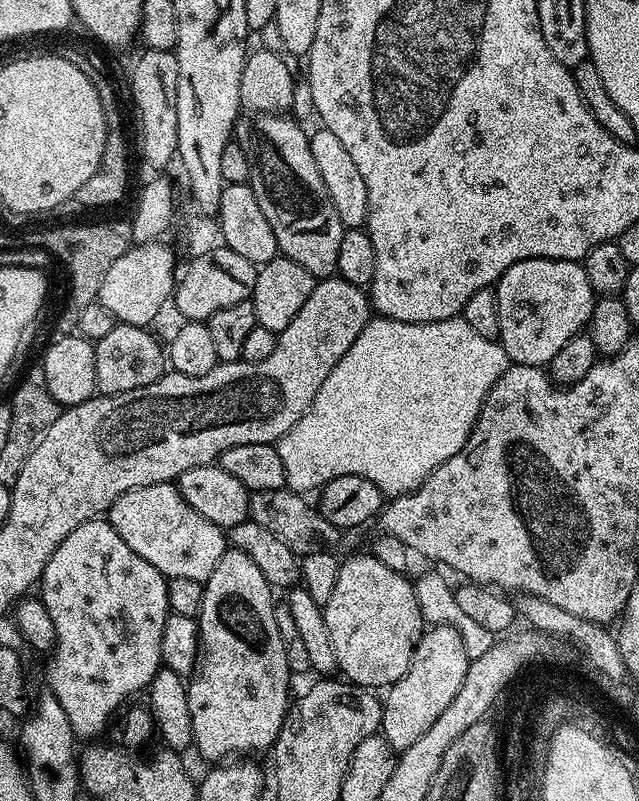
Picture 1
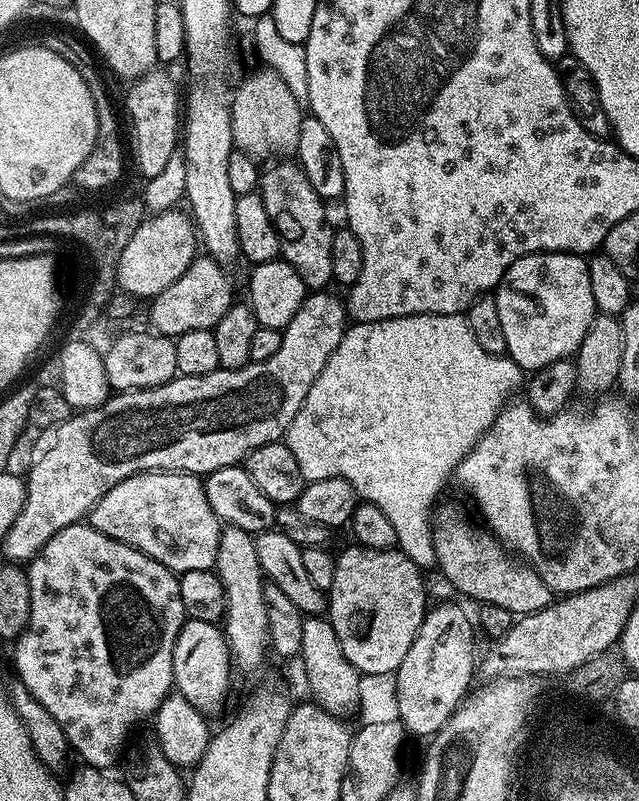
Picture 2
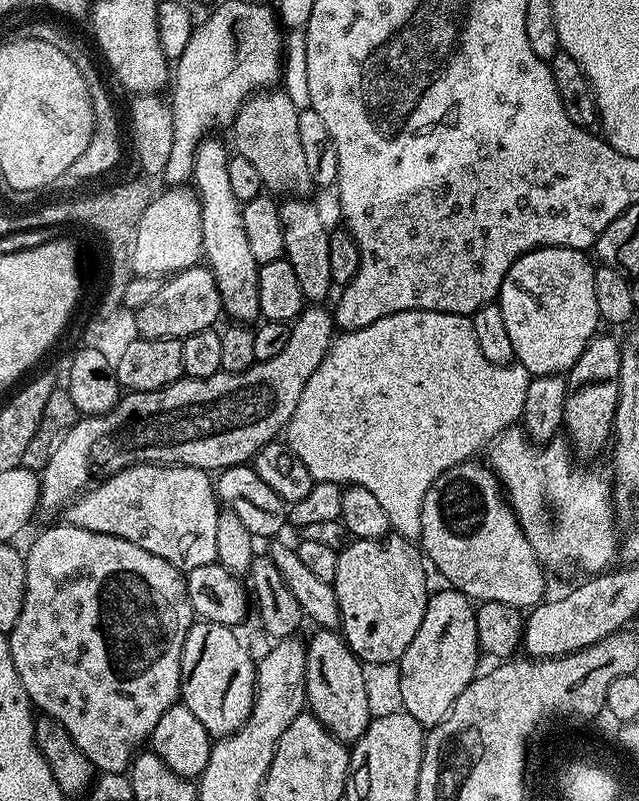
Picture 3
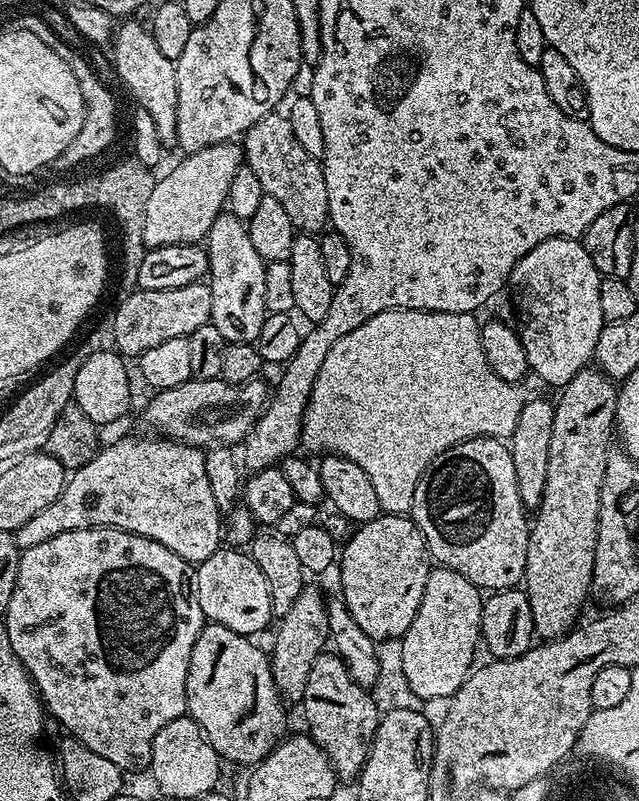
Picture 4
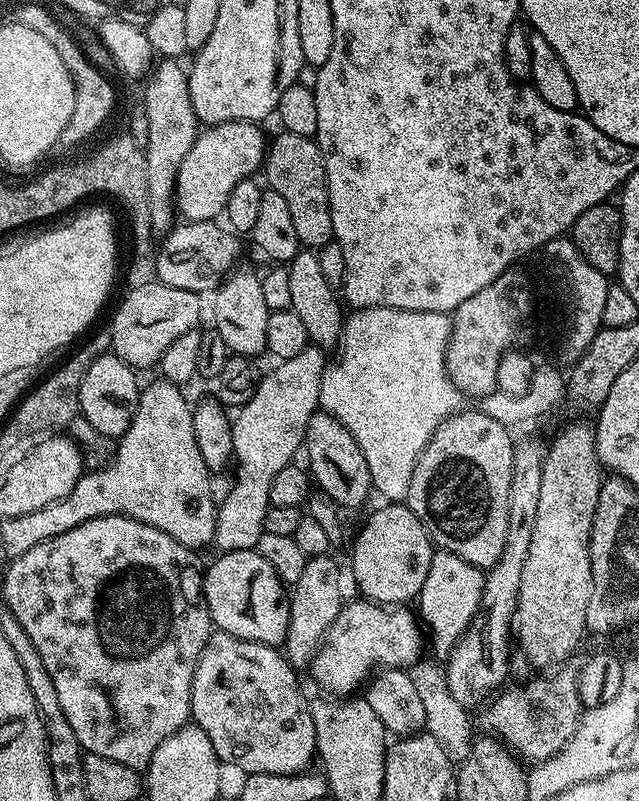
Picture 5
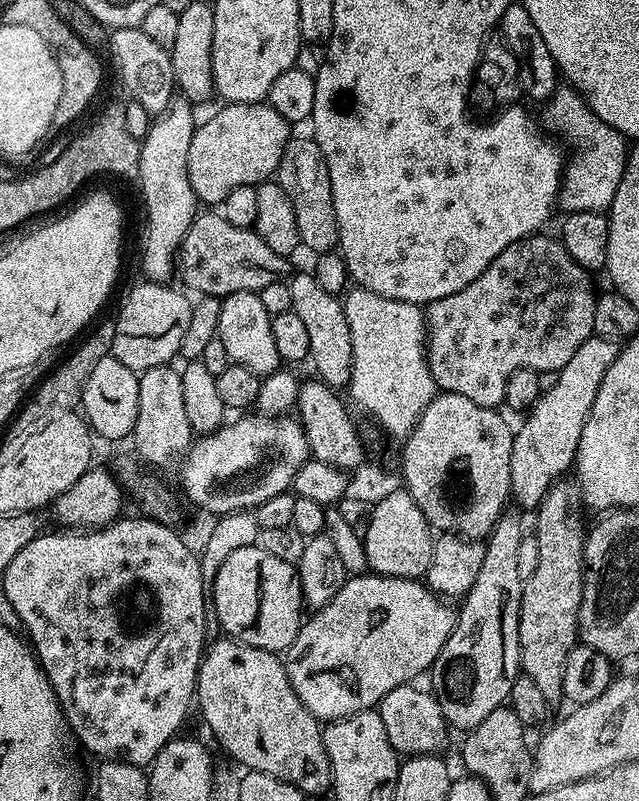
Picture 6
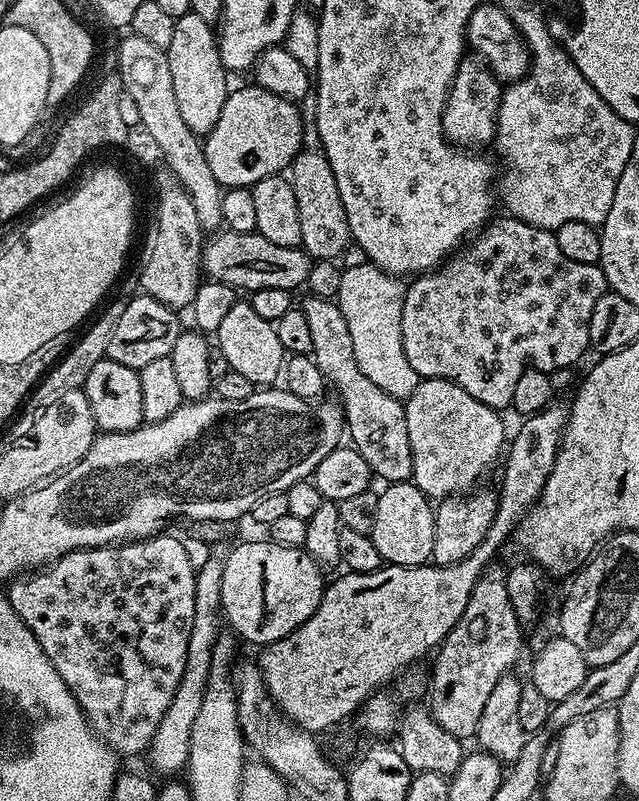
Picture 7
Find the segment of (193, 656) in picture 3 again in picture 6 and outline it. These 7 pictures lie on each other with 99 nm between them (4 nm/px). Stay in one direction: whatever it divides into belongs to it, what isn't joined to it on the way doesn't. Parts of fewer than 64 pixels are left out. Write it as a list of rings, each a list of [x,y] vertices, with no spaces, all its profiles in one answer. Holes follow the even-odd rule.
[[[223,638],[224,640],[216,640],[207,645],[206,651],[200,662],[200,672],[196,675],[196,695],[194,697],[195,707],[200,707],[200,716],[204,719],[206,727],[212,731],[214,739],[220,743],[220,748],[232,760],[237,760],[241,764],[241,769],[249,772],[261,772],[262,774],[270,774],[279,780],[289,780],[291,784],[299,785],[301,783],[300,776],[324,776],[329,775],[328,755],[324,749],[324,733],[322,731],[321,721],[310,714],[310,710],[306,710],[306,706],[298,698],[296,691],[290,686],[288,675],[284,670],[281,657],[274,652],[267,652],[261,648],[255,648],[249,644],[242,644],[239,640],[231,638]]]

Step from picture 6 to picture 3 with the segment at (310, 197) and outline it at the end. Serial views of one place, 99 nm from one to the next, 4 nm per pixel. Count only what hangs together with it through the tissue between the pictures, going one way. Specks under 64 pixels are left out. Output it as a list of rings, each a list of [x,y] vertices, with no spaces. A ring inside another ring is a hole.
[[[261,90],[243,104],[230,125],[230,144],[235,155],[246,158],[256,167],[269,193],[304,198],[309,195],[308,191],[313,191],[314,185],[298,135],[300,108],[286,93],[276,91]]]

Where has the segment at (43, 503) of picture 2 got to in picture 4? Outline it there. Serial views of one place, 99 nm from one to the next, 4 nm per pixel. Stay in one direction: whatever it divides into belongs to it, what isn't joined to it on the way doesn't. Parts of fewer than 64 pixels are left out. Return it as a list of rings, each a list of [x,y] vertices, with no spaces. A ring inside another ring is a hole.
[[[263,379],[249,380],[246,384],[228,384],[219,380],[187,380],[182,386],[161,388],[156,396],[144,408],[144,420],[153,428],[155,435],[182,444],[190,444],[193,448],[207,450],[213,446],[236,446],[248,435],[256,425],[257,418],[270,399],[270,388],[263,384]]]

